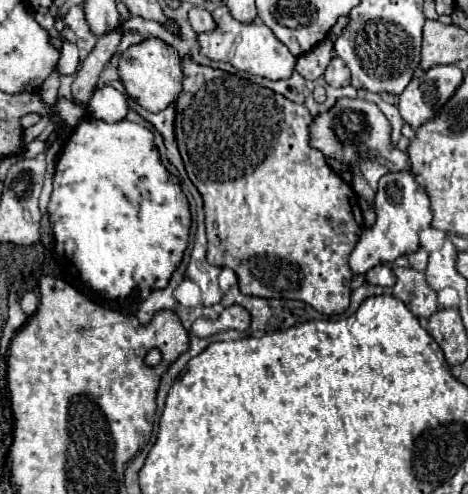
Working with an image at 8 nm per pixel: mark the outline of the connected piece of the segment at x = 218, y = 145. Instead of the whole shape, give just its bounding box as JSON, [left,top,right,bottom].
[176,56,362,316]

